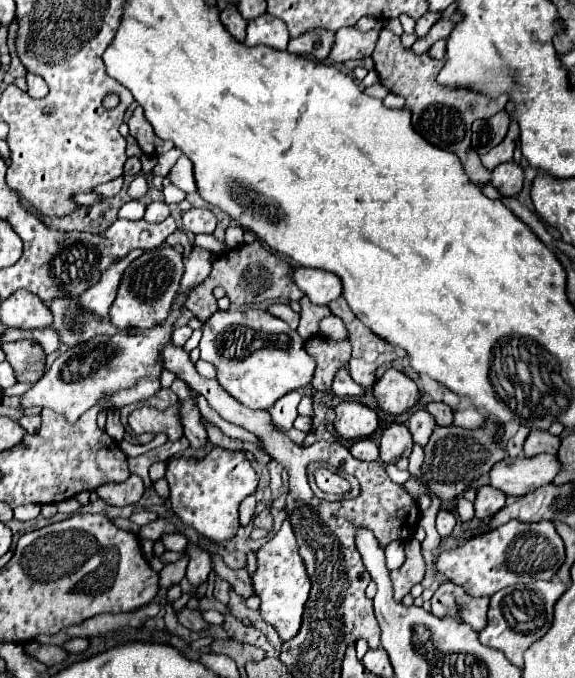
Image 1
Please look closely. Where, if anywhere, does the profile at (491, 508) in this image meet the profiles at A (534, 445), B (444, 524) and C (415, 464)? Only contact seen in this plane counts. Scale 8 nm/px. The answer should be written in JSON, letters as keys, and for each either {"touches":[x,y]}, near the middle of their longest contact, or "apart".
{"A":"apart","B":"apart","C":"apart"}

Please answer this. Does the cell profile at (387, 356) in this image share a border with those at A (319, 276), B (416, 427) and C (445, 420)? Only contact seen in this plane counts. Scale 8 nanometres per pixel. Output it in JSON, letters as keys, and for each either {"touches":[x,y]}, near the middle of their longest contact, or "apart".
{"A":{"touches":[334,300]},"B":"apart","C":"apart"}

